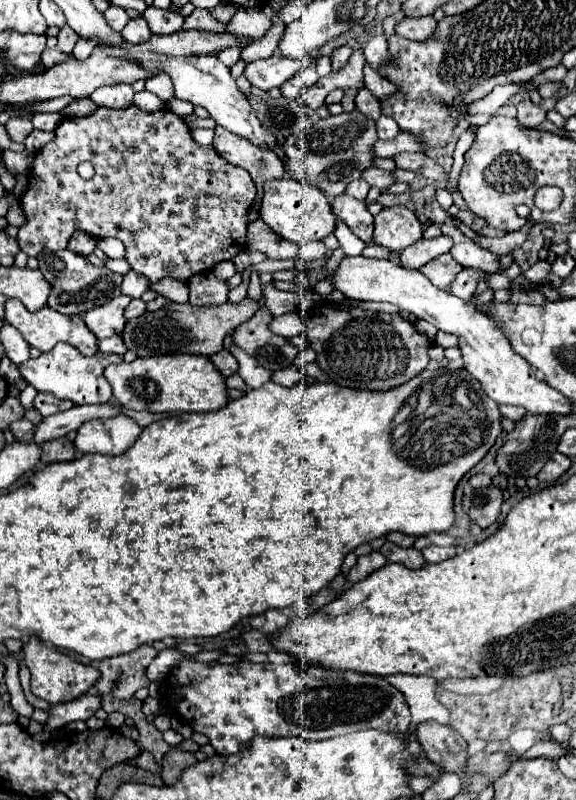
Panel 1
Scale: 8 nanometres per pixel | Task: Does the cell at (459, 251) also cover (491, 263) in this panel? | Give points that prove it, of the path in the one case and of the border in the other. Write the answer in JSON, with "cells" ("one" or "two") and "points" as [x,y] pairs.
{"cells":"one","points":[[461,254]]}

